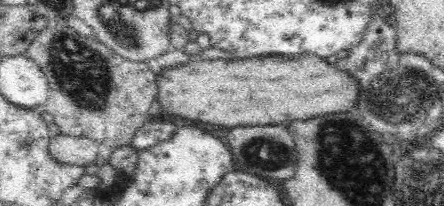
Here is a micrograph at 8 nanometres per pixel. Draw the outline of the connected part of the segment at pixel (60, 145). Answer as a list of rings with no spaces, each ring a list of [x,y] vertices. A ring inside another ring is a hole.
[[[60,134],[51,138],[49,152],[60,163],[84,168],[96,163],[99,145],[97,141],[88,138]]]

